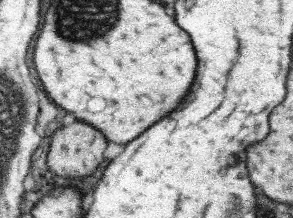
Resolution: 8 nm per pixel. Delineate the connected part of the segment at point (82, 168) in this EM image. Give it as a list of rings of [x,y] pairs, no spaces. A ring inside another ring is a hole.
[[[76,120],[72,125],[60,127],[52,135],[52,143],[47,154],[48,170],[64,179],[84,179],[94,176],[106,163],[104,151],[107,146],[108,143],[100,131],[90,127],[88,123]]]

